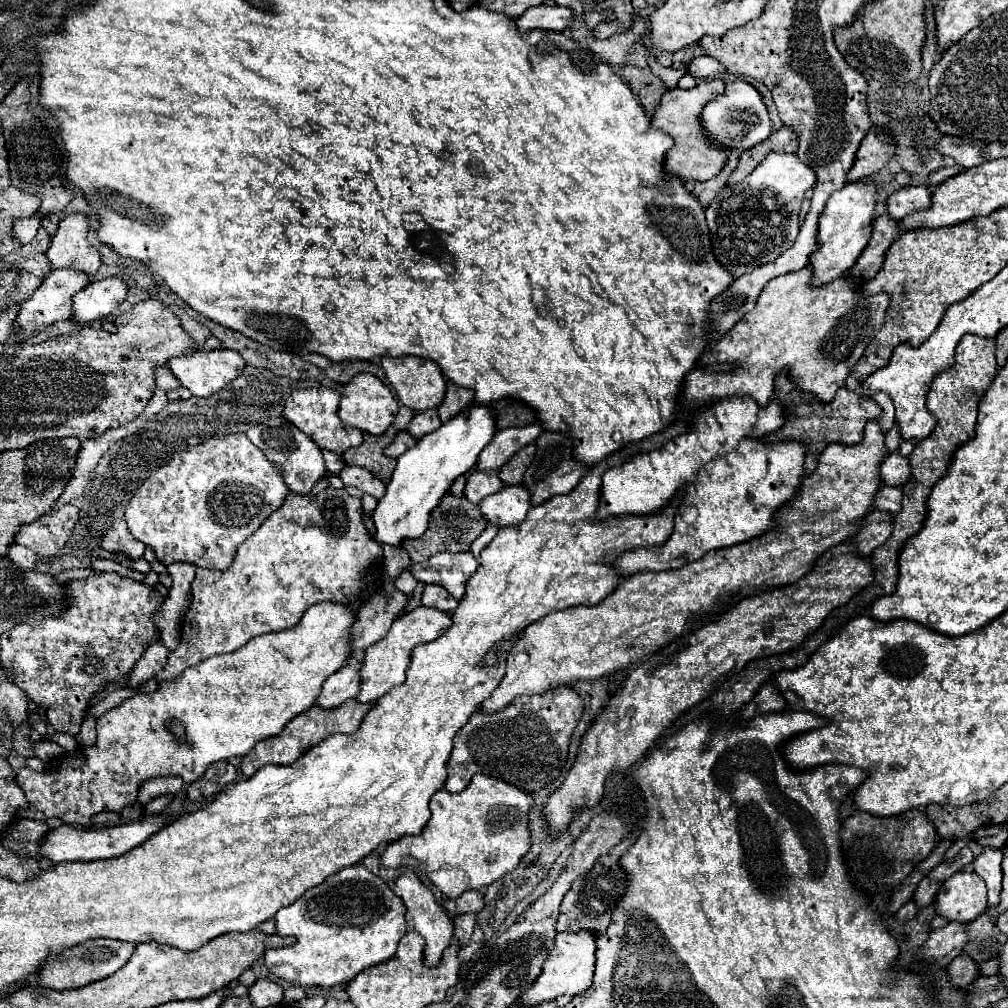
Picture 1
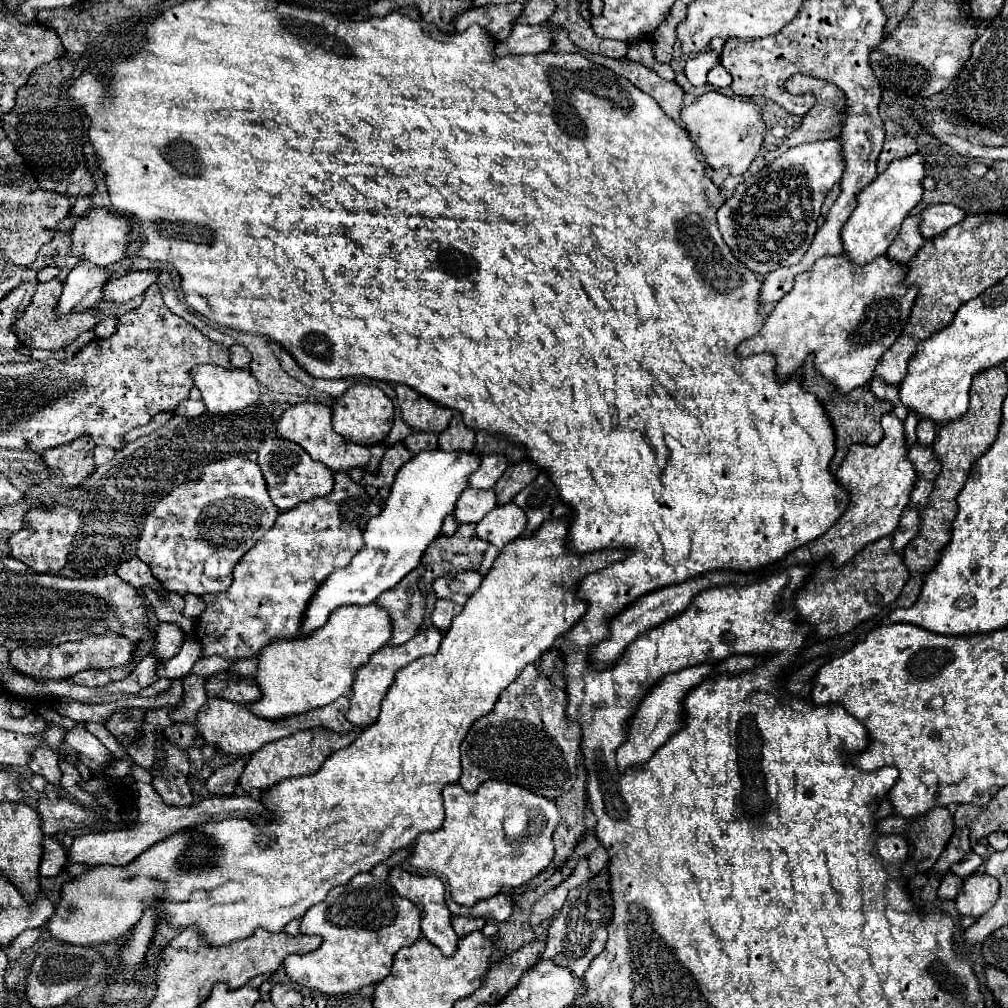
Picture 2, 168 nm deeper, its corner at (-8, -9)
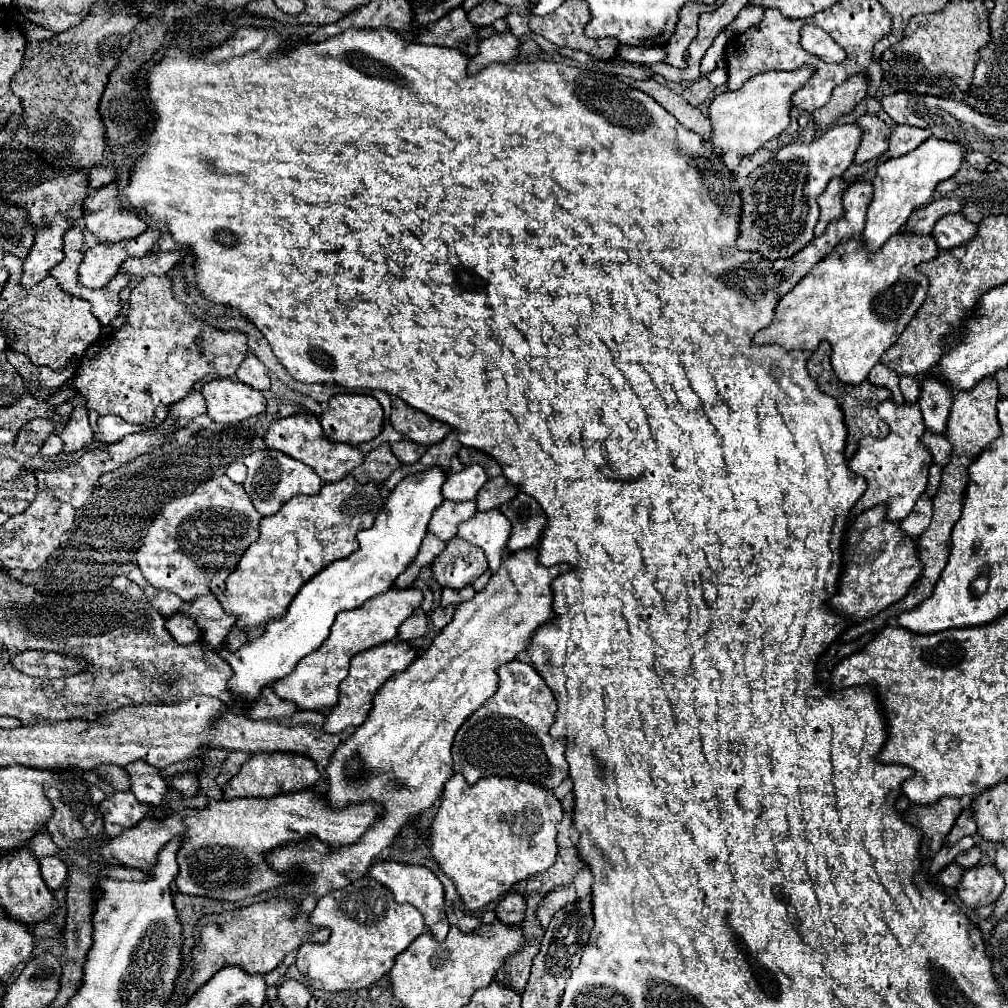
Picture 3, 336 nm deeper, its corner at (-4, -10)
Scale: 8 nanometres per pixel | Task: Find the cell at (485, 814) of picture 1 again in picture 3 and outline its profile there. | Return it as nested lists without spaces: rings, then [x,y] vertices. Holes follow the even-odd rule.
[[[454,774],[454,776],[444,784],[442,804],[440,804],[440,808],[438,808],[436,816],[434,816],[432,826],[430,826],[430,852],[432,852],[432,856],[436,858],[436,862],[440,864],[440,870],[454,880],[456,890],[458,890],[458,894],[462,896],[466,908],[468,908],[468,910],[480,910],[480,908],[484,908],[486,904],[496,902],[500,896],[504,896],[516,882],[522,882],[522,880],[526,880],[526,878],[530,878],[530,876],[534,876],[534,874],[538,874],[538,872],[544,872],[544,870],[548,870],[548,868],[554,864],[554,860],[556,860],[556,826],[558,826],[560,820],[562,820],[562,806],[560,806],[560,802],[558,802],[558,798],[554,796],[554,792],[548,790],[548,788],[540,788],[540,786],[536,786],[536,784],[528,784],[528,782],[512,780],[512,778],[482,778],[482,780],[478,780],[476,784],[466,784],[464,776]]]

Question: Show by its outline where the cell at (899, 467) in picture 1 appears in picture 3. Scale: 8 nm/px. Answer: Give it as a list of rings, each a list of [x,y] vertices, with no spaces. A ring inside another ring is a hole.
[[[926,432],[922,436],[922,442],[926,444],[926,448],[932,452],[932,458],[938,466],[946,466],[950,456],[952,456],[952,444],[948,442],[948,438],[944,434],[934,434],[934,432]]]

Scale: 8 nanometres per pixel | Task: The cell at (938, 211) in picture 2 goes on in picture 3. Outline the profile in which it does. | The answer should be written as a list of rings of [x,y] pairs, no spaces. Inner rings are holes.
[[[948,214],[940,222],[936,222],[932,234],[936,236],[936,242],[940,248],[950,250],[950,248],[962,246],[970,238],[974,238],[976,230],[978,230],[976,224],[968,222],[962,214]]]

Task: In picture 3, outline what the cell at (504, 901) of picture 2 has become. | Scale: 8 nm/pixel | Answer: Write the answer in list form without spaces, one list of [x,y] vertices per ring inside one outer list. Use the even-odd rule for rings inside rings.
[[[508,894],[502,902],[498,902],[496,906],[496,914],[498,918],[504,922],[504,924],[512,924],[512,926],[518,926],[524,918],[524,910],[526,910],[526,902],[524,902],[524,896],[522,894]]]

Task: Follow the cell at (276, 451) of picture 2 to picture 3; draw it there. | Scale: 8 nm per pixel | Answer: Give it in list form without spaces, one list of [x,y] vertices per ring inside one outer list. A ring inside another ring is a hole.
[[[268,448],[258,450],[246,456],[244,464],[248,468],[248,476],[244,480],[244,492],[248,492],[252,504],[258,508],[262,516],[272,516],[296,494],[316,494],[322,486],[322,480],[316,476],[316,472],[312,472],[312,468],[278,450],[268,450]]]

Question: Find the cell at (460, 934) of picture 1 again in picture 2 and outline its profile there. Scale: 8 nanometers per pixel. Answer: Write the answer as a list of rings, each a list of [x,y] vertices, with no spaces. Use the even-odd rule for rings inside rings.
[[[460,915],[452,919],[452,927],[456,931],[458,937],[466,937],[476,929],[482,929],[486,925],[486,921],[482,917],[468,917],[468,915]]]

